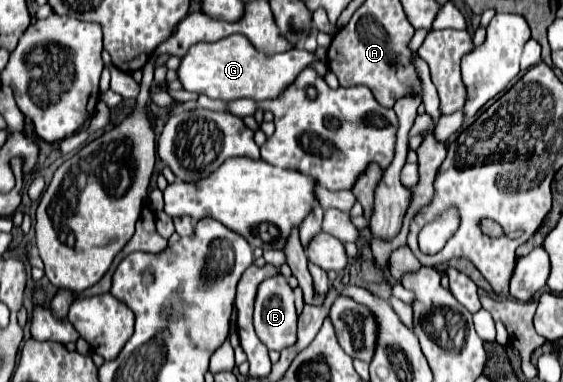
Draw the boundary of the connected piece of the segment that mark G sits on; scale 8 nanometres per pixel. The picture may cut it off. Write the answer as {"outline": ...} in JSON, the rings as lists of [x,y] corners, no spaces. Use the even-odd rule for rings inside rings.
{"outline":[[[240,34],[222,38],[212,44],[198,44],[188,50],[178,68],[178,80],[184,90],[206,94],[208,98],[218,98],[232,102],[238,98],[250,98],[254,102],[278,98],[312,61],[325,60],[327,48],[318,47],[314,54],[306,50],[288,50],[280,54],[264,54],[254,48],[254,44]]]}

